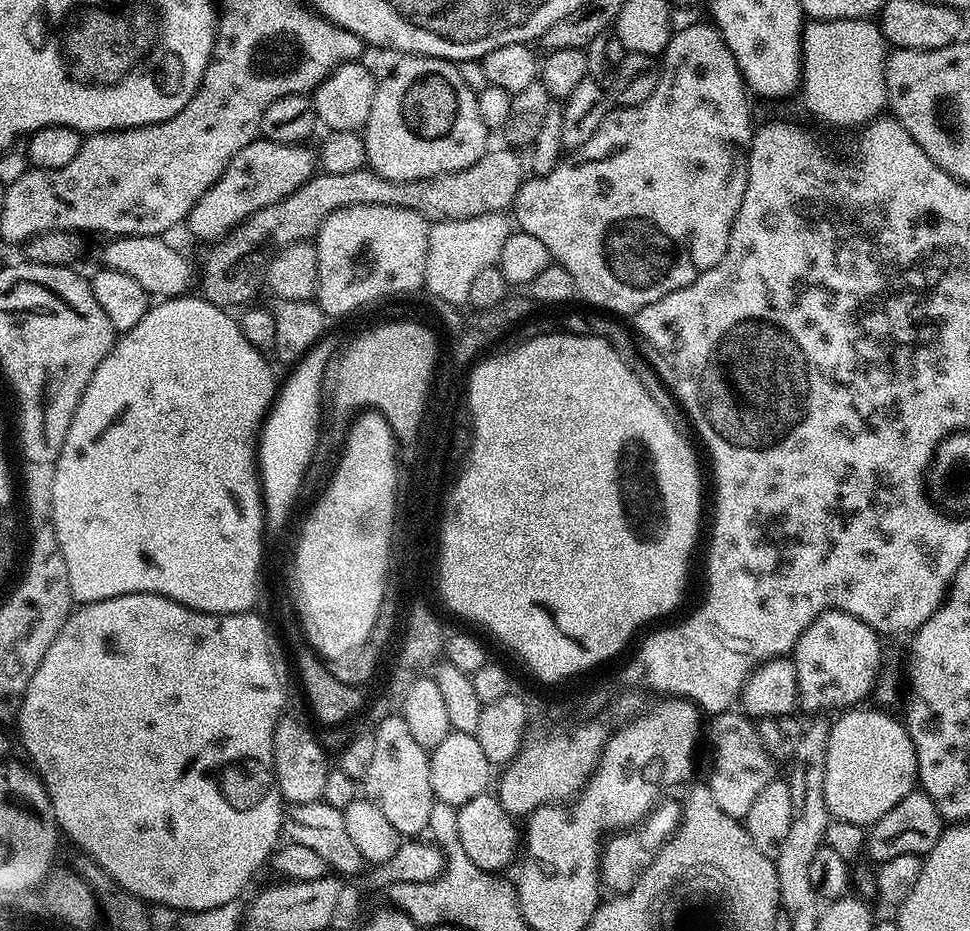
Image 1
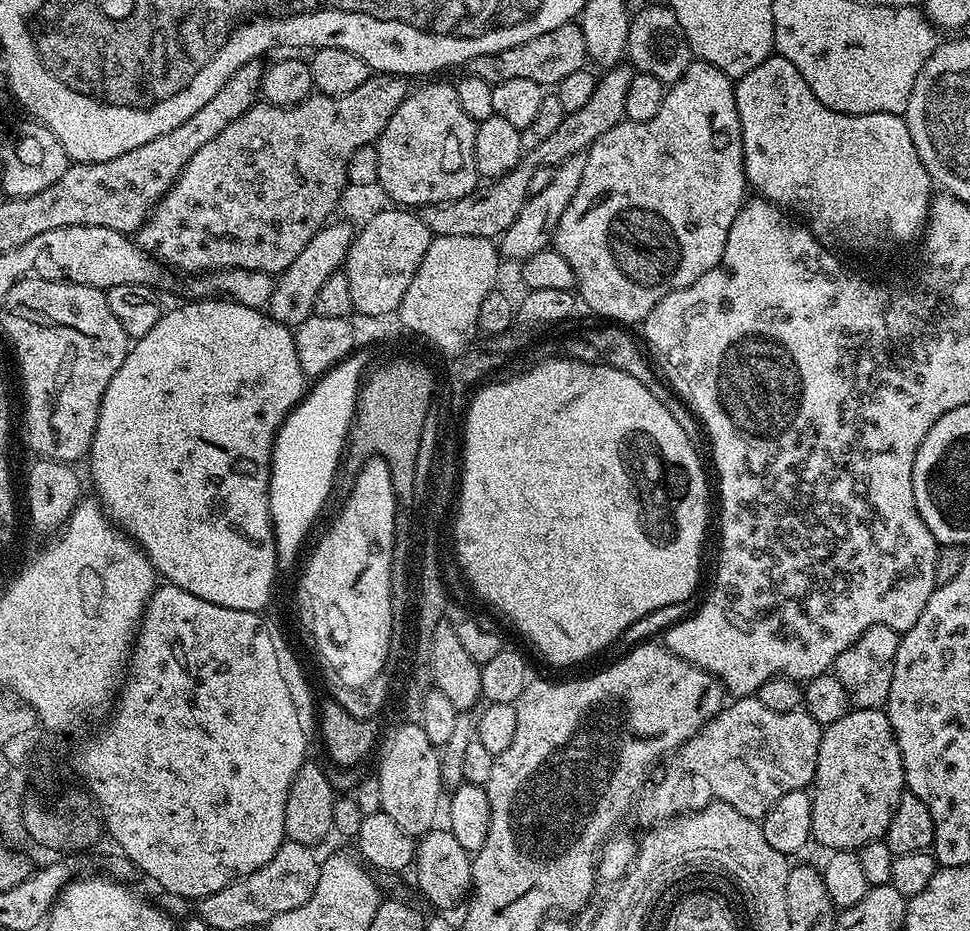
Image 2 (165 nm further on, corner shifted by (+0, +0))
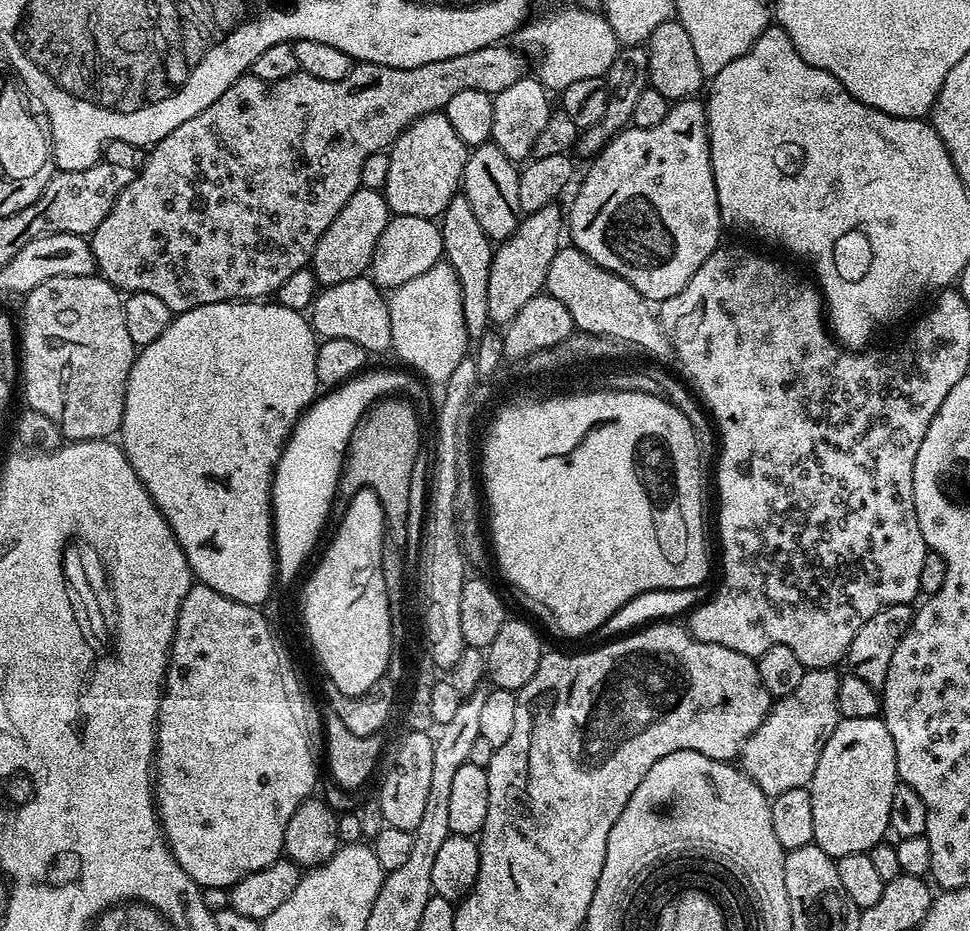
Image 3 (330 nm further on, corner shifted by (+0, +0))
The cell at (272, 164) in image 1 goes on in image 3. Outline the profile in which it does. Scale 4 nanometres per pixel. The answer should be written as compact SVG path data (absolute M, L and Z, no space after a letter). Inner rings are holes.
M502 42L491 44L485 48L470 50L470 54L458 54L458 58L442 58L442 62L426 62L426 66L413 68L360 62L350 69L346 78L338 82L322 82L322 78L314 78L299 70L290 78L282 78L278 82L259 80L251 74L241 76L233 82L230 90L226 90L226 94L222 94L222 98L210 102L210 106L206 106L202 114L194 114L190 122L182 122L178 130L170 130L166 138L151 145L134 182L130 182L130 186L120 191L110 214L106 214L106 218L102 218L100 225L92 231L90 243L96 259L96 272L121 293L155 294L160 301L166 302L173 314L194 310L207 304L256 302L261 298L271 297L280 289L282 282L290 278L290 274L309 267L318 238L322 238L326 226L330 226L330 222L338 218L338 210L346 206L350 194L361 188L362 162L366 162L370 154L385 151L403 134L405 128L426 114L443 110L450 98L454 98L454 94L459 94L462 90L482 90L487 96L493 97L506 90L506 86L514 86L514 82L525 79L525 57L515 47L506 47L508 46Z

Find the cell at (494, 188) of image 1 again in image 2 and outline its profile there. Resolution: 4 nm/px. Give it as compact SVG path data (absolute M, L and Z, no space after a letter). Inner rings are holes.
M624 62L617 64L615 68L607 69L597 79L594 95L590 97L590 102L586 102L586 106L582 106L582 110L567 113L564 121L558 126L558 130L554 130L554 134L550 134L550 138L546 138L546 142L527 149L521 155L514 170L477 187L476 191L457 200L451 200L445 204L425 204L418 212L420 220L432 232L433 237L503 237L504 231L514 222L514 218L518 218L522 206L528 201L530 178L534 178L534 174L539 168L555 166L572 156L587 153L593 142L602 138L602 134L606 134L606 130L618 126L621 120L625 119L626 89L630 87L630 78L633 74L633 69Z

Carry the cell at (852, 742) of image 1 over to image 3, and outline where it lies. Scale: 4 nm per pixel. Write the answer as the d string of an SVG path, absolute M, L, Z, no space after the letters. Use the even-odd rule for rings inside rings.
M880 716L841 718L834 734L826 738L826 746L822 746L818 766L814 766L814 778L810 785L814 802L814 843L834 858L870 851L887 837L884 835L889 835L890 802L897 783L894 738L890 738L890 730L886 730L883 719Z

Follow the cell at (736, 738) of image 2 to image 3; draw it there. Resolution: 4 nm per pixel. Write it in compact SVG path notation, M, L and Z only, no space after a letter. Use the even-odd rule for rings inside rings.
M835 667L809 668L802 686L794 694L779 697L768 711L767 718L754 730L742 749L742 771L767 794L774 797L786 790L808 788L814 778L814 766L826 746L826 738L834 734L841 720L838 710L838 684L841 673Z

